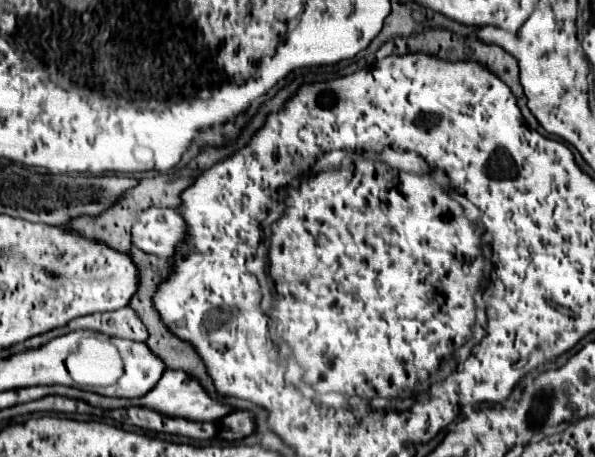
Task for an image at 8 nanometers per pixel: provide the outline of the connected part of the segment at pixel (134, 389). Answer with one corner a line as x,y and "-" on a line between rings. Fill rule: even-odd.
123,338
109,340
121,352
121,358
125,362
125,374
117,384
107,388
95,388
95,392
103,396
123,396
123,398
137,398
147,394
165,372
163,362
159,362
159,356
145,342
131,342

